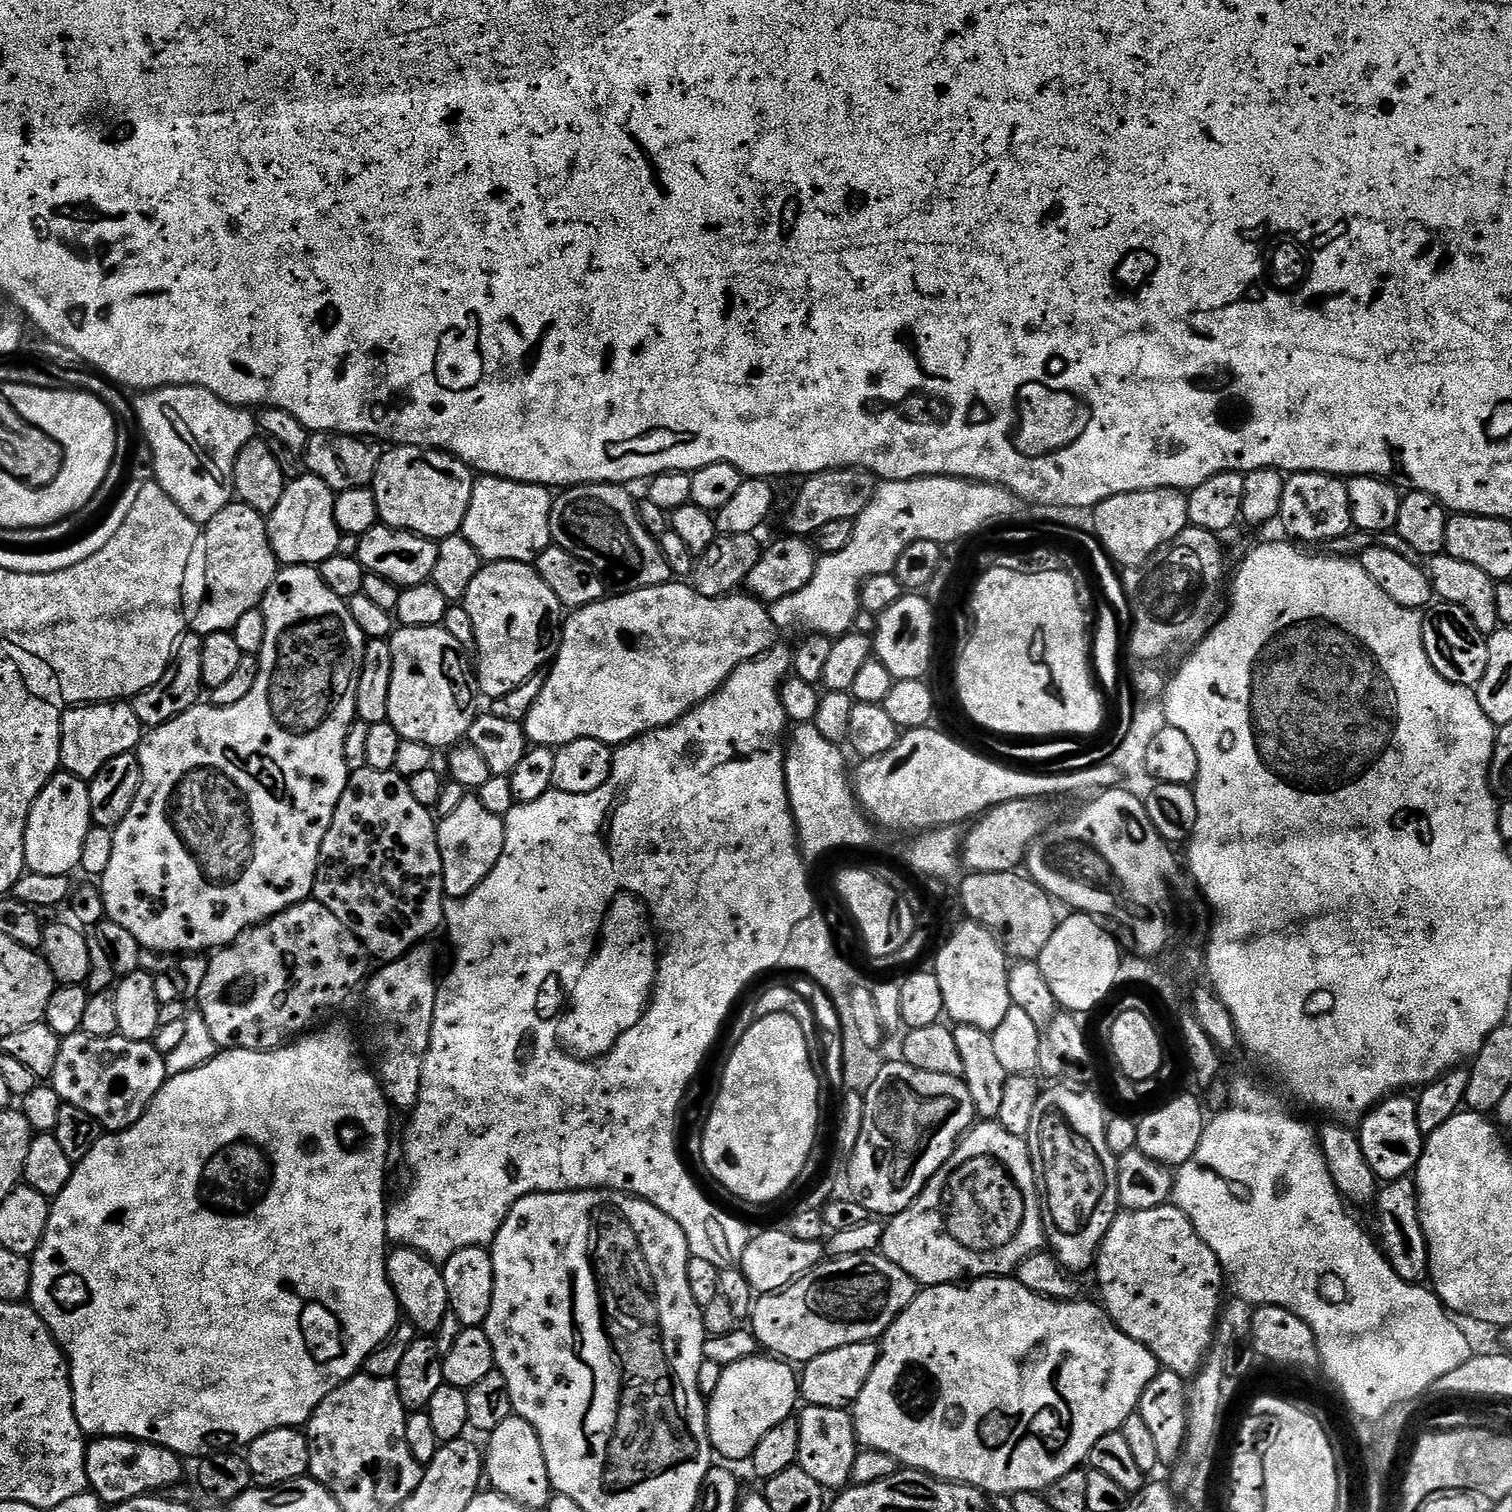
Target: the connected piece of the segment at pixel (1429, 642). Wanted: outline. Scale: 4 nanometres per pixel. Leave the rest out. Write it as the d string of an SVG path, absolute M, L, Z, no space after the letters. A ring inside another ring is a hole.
M1433 603L1424 614L1424 625L1420 628L1420 636L1424 639L1422 651L1430 658L1434 670L1438 670L1438 674L1442 674L1442 678L1450 682L1475 689L1486 674L1488 661L1486 633L1478 630L1474 622L1470 622L1470 614L1466 614L1466 610L1458 610L1458 606L1453 604Z

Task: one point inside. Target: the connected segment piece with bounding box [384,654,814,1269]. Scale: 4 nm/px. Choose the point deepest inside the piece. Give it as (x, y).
(514, 1098)

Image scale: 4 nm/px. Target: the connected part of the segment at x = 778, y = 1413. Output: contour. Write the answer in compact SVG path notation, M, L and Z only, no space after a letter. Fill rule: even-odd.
M757 1354L724 1369L718 1390L707 1401L708 1437L712 1451L724 1460L751 1461L754 1446L778 1422L798 1408L798 1372L791 1363L768 1354ZM797 1400L797 1404L796 1404Z

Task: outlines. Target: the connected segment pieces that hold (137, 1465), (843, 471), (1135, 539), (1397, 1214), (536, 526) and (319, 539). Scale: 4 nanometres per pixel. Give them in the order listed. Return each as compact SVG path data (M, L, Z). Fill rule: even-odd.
M127 1436L95 1437L86 1450L88 1487L105 1506L156 1494L161 1491L159 1488L171 1489L179 1485L183 1481L180 1479L184 1476L184 1464L178 1453L171 1452L169 1448L145 1440L129 1440Z
M835 468L803 477L801 484L804 485L796 492L796 505L792 508L787 531L793 536L810 538L829 522L838 522L841 518L855 521L862 510L870 506L870 498L874 498L877 483L878 477L865 468Z
M1155 488L1149 492L1127 492L1112 496L1091 509L1097 519L1097 528L1105 543L1120 560L1135 564L1151 552L1156 544L1166 539L1174 540L1189 527L1188 498L1175 488Z
M1412 1178L1385 1183L1374 1201L1376 1232L1379 1247L1392 1268L1406 1282L1423 1285L1429 1279L1428 1243L1420 1225L1420 1207L1416 1197L1416 1181Z
M481 475L473 483L470 506L466 510L462 535L478 550L481 561L497 560L535 561L552 544L550 534L550 510L552 509L553 493L543 484L523 484L513 480L503 480L501 476Z
M300 474L295 479L289 479L285 483L282 502L278 502L278 506L274 506L272 515L267 517L270 546L281 565L306 564L319 566L322 562L326 562L326 558L337 555L338 542L342 533L334 518L335 501L336 496L330 490L330 486L326 486L326 482L322 482L322 478L317 476Z

